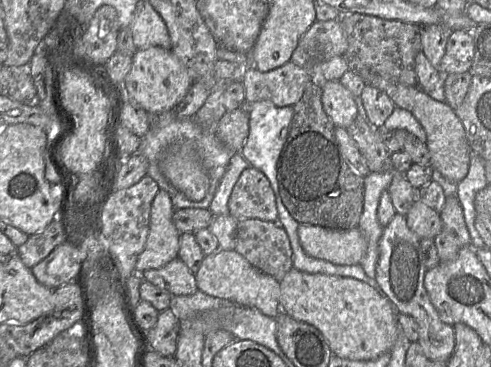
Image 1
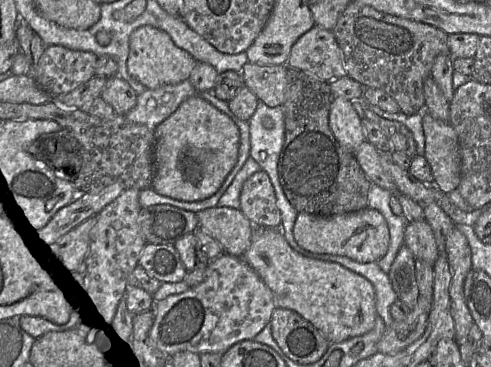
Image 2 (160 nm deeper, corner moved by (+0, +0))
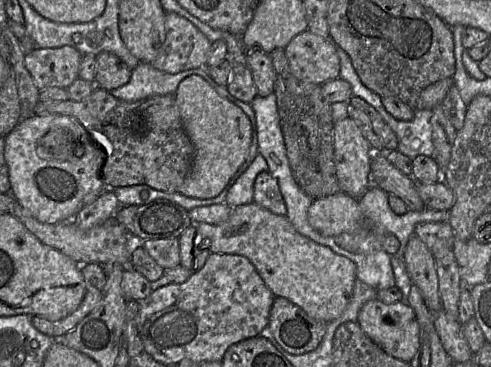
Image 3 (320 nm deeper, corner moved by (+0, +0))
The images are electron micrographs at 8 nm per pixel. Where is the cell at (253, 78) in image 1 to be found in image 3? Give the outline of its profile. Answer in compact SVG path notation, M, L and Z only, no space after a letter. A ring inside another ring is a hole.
M258 47L245 49L257 95L266 97L274 92L275 71L269 54Z

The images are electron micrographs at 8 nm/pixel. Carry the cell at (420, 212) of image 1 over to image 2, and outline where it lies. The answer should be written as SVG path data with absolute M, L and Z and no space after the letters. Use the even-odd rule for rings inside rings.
M425 219L406 224L404 244L411 250L415 259L423 260L434 266L439 249L432 228Z

